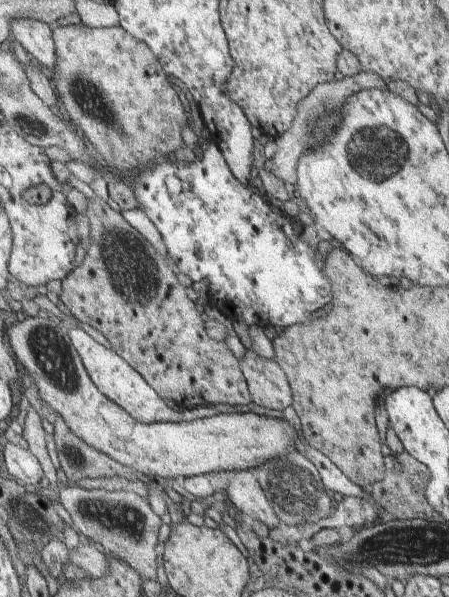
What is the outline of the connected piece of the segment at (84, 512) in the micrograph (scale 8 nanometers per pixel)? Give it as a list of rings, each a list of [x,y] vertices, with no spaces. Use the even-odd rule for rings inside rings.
[[[66,484],[66,487],[62,489],[62,501],[64,501],[64,507],[68,509],[68,513],[72,515],[74,519],[74,525],[78,528],[78,531],[85,536],[88,536],[93,541],[98,541],[108,551],[115,553],[122,560],[134,566],[136,571],[139,571],[144,579],[158,579],[158,556],[154,555],[156,547],[160,545],[160,527],[164,524],[162,517],[154,511],[150,501],[146,496],[138,495],[129,491],[88,491],[88,489],[70,489],[70,486]]]

